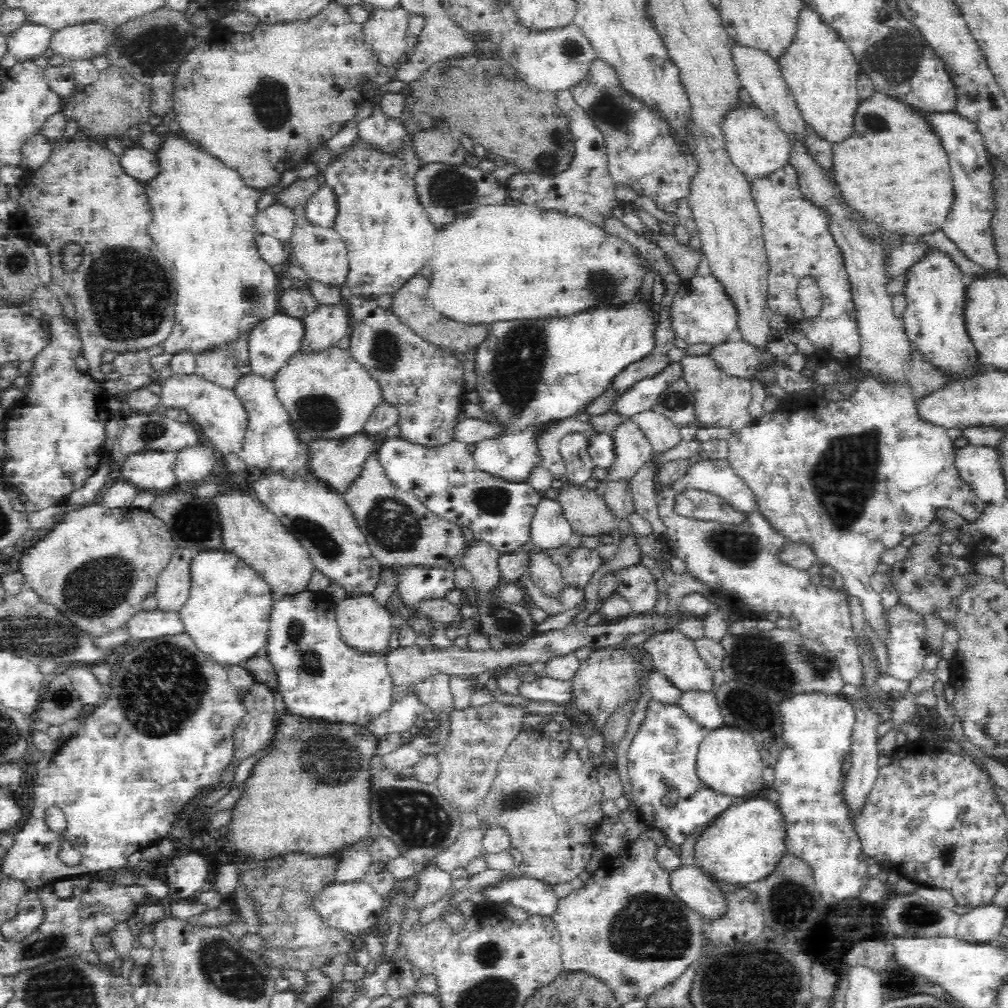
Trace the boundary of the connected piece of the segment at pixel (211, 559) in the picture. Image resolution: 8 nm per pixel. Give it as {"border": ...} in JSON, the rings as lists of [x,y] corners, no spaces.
{"border":[[[224,550],[201,552],[191,566],[190,598],[181,609],[185,632],[216,662],[241,665],[268,642],[275,598],[270,587],[238,556]]]}

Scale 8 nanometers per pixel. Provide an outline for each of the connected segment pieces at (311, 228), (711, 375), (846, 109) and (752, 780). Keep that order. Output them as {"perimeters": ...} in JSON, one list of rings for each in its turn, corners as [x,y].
{"perimeters":[[[[296,204],[291,208],[294,215],[292,234],[289,238],[293,246],[291,260],[300,266],[311,280],[320,282],[331,287],[340,287],[347,284],[349,273],[349,259],[347,248],[342,237],[335,228],[322,228],[312,224],[307,217],[305,204]]],[[[686,351],[679,363],[683,368],[683,379],[695,396],[696,416],[703,426],[737,431],[754,422],[748,413],[752,398],[751,379],[730,376],[709,354]]],[[[804,9],[803,19],[799,21],[799,34],[796,38],[796,44],[792,48],[788,48],[788,52],[778,60],[778,63],[781,67],[783,79],[795,98],[799,112],[808,127],[820,139],[833,145],[851,139],[851,136],[855,134],[857,108],[862,101],[858,97],[857,88],[860,72],[854,55],[851,54],[846,44],[838,39],[838,35],[832,29],[824,26],[816,14]]],[[[715,728],[708,732],[700,743],[696,759],[699,779],[718,795],[748,796],[752,792],[766,789],[763,779],[765,764],[750,734],[734,728]]]]}

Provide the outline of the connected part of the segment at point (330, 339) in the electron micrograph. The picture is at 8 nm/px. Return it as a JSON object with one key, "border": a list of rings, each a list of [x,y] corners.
{"border":[[[344,303],[334,306],[318,305],[313,313],[302,319],[305,334],[297,351],[314,355],[338,346],[346,336],[348,311]]]}

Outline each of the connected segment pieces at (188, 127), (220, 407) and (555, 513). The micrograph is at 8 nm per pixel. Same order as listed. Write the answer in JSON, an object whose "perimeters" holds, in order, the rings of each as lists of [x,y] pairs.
{"perimeters":[[[[337,3],[328,6],[326,12],[320,12],[320,16],[310,22],[292,22],[284,24],[270,25],[260,23],[250,32],[234,33],[224,32],[220,36],[220,46],[213,46],[207,40],[201,47],[196,48],[188,60],[184,61],[177,72],[177,89],[174,95],[173,112],[176,113],[174,127],[177,128],[182,136],[196,147],[206,151],[212,158],[224,164],[224,167],[236,171],[240,178],[249,187],[257,191],[275,191],[279,189],[280,179],[284,172],[295,173],[304,161],[309,160],[310,156],[316,152],[317,148],[324,146],[327,140],[336,136],[350,121],[353,121],[358,108],[364,103],[374,104],[374,95],[380,94],[380,88],[397,80],[397,69],[393,67],[384,67],[378,61],[375,55],[367,48],[363,25],[352,22],[346,7]]],[[[194,374],[190,376],[172,375],[162,385],[160,395],[162,409],[172,407],[189,412],[198,422],[198,426],[202,426],[204,436],[208,436],[222,455],[228,452],[241,452],[248,426],[248,413],[235,391],[218,387]]],[[[541,498],[532,520],[532,544],[538,550],[562,547],[573,535],[560,500]]]]}

